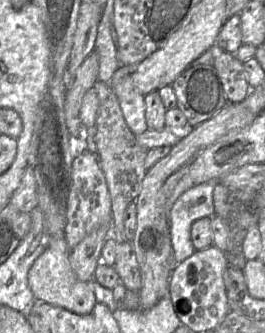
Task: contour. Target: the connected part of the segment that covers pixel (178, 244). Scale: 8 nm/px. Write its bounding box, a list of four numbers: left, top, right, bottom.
[169,183,215,262]

